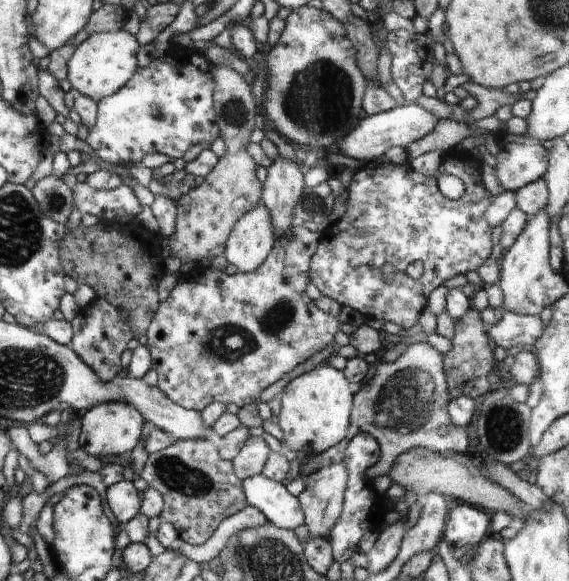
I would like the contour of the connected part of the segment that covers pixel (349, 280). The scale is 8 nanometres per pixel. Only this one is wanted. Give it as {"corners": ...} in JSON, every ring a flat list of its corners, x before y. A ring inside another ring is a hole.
{"corners":[[458,148,448,152,444,156,444,164,438,168,438,176,448,174,462,182,464,192,456,200,448,200,438,192,438,178,426,178,414,172,410,164,394,166,392,170,380,170,374,166,374,162,366,162,364,168,354,170,350,186,346,188,346,212,336,224,320,228,320,250,312,254,310,282,322,294,322,298,334,300,338,306,352,308,364,318,394,322,410,330,420,318,428,298,432,298,440,286,448,286,452,278,460,278,462,274,472,274,482,262,488,262,488,258,492,258,492,250,496,250,496,242,492,242,492,228,486,226,482,214,488,206,488,200,492,200,492,190,488,190,484,182,476,184,468,162,472,160,462,148],[384,262,396,266,396,278,390,282,382,282,380,278,380,266],[414,262,422,264,422,274,418,278,410,278,406,274,406,268]]}

